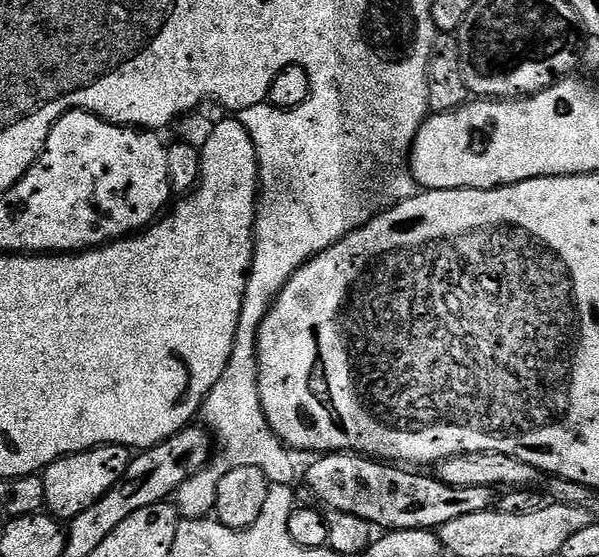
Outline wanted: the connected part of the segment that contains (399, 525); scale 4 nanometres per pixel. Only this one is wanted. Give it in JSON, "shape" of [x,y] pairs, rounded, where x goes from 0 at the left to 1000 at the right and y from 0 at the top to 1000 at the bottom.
{"shape":[[[559,810],[524,824],[529,826],[518,835],[516,847],[508,847],[506,864],[509,856],[518,885],[531,896],[528,901],[549,917],[606,928],[606,935],[644,955],[723,953],[746,943],[746,935],[761,935],[786,921],[818,916],[826,903],[826,882],[821,874],[746,871],[735,858],[694,853],[689,847],[694,844],[651,835],[594,813]]]}

